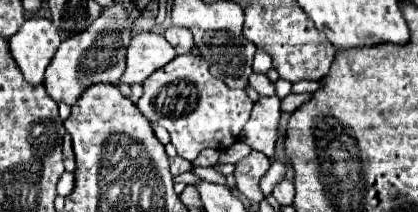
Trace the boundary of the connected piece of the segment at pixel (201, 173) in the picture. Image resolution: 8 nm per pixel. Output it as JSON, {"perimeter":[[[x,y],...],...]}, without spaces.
{"perimeter":[[[195,166],[192,169],[192,172],[200,177],[202,180],[205,180],[207,182],[226,185],[226,177],[219,174],[213,167],[204,168],[200,166]]]}

